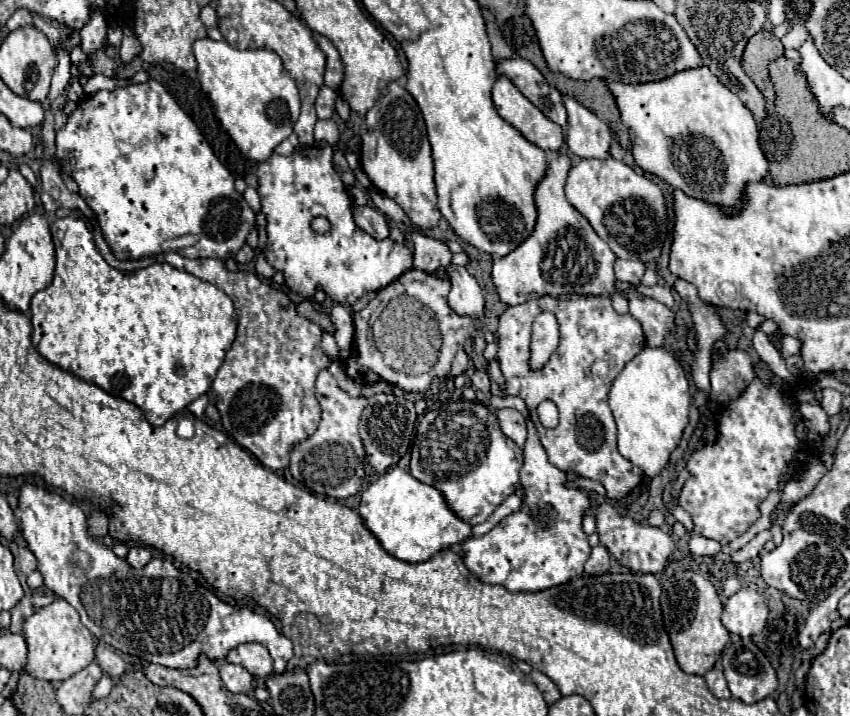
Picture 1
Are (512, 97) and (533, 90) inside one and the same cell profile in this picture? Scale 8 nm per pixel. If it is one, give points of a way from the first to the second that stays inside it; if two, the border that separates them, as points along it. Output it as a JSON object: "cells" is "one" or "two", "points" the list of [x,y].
{"cells":"two","points":[[497,77],[505,76],[508,78],[540,112],[543,112],[556,124],[566,128]]}

